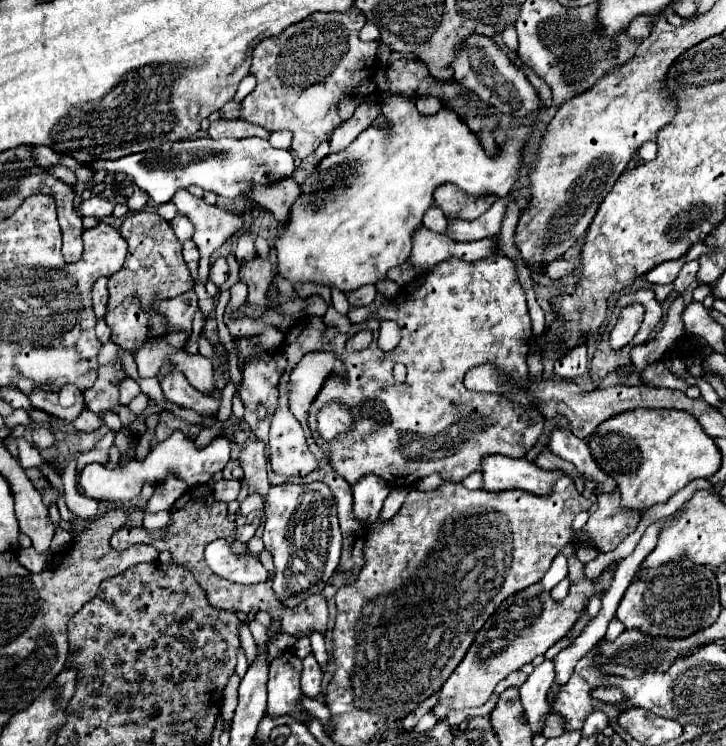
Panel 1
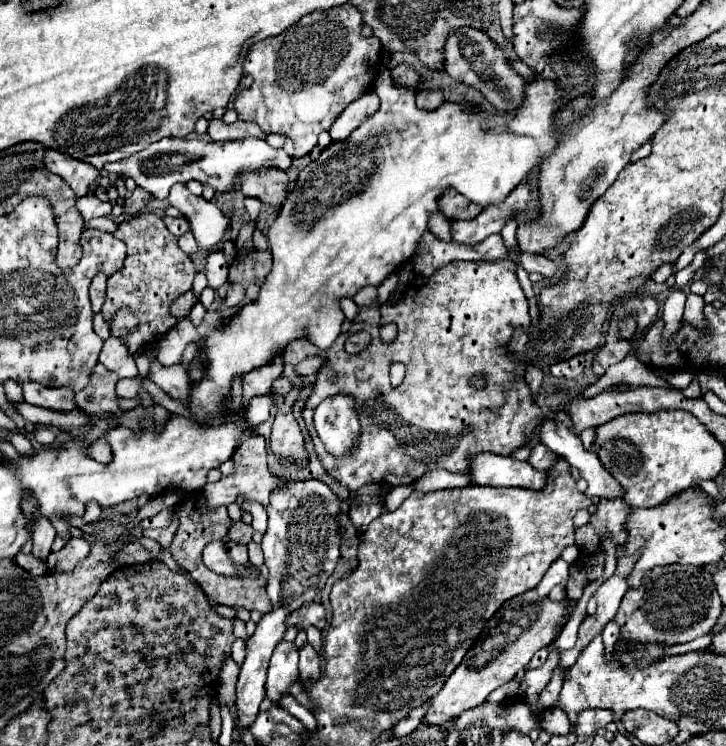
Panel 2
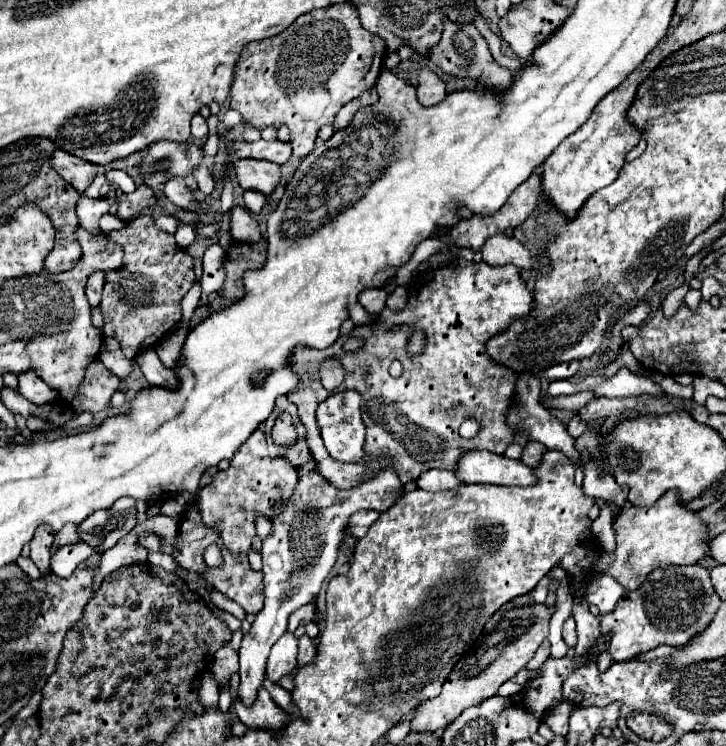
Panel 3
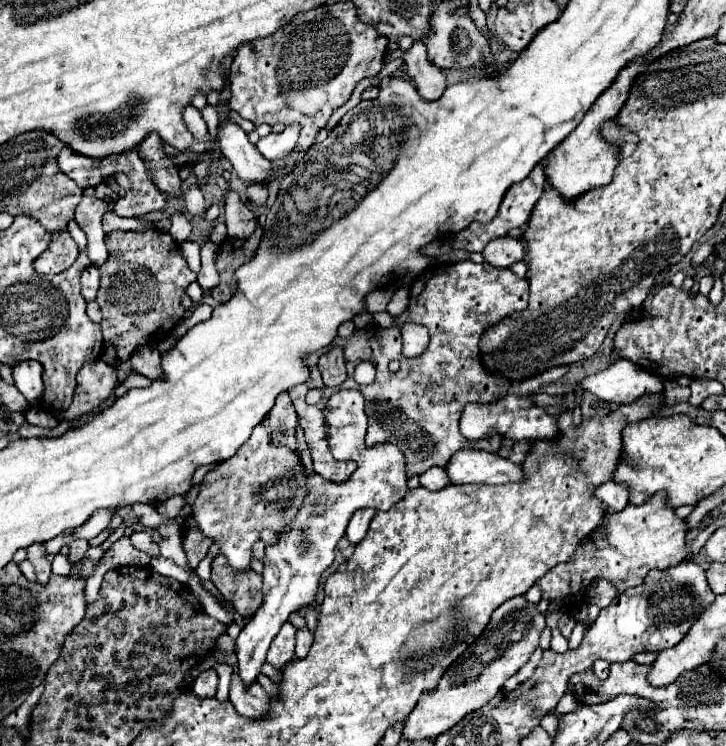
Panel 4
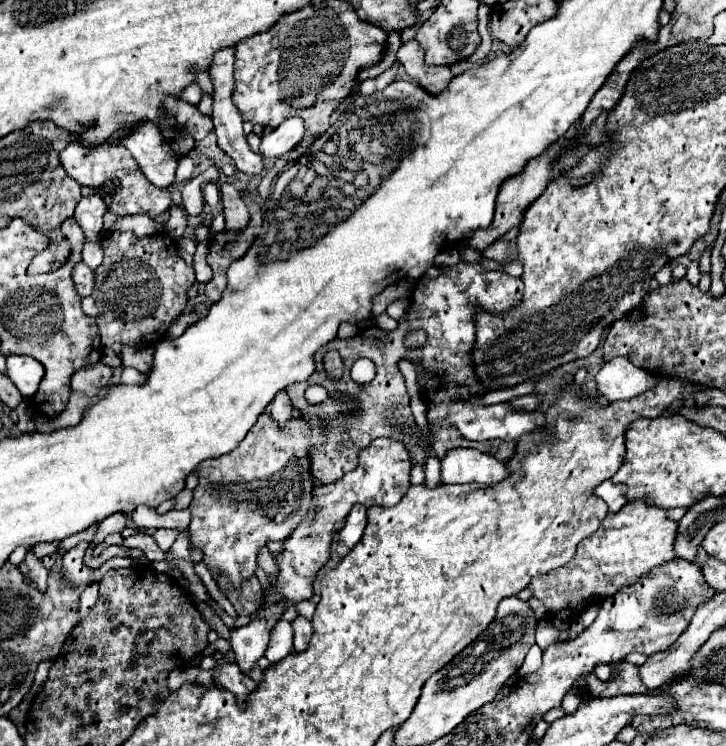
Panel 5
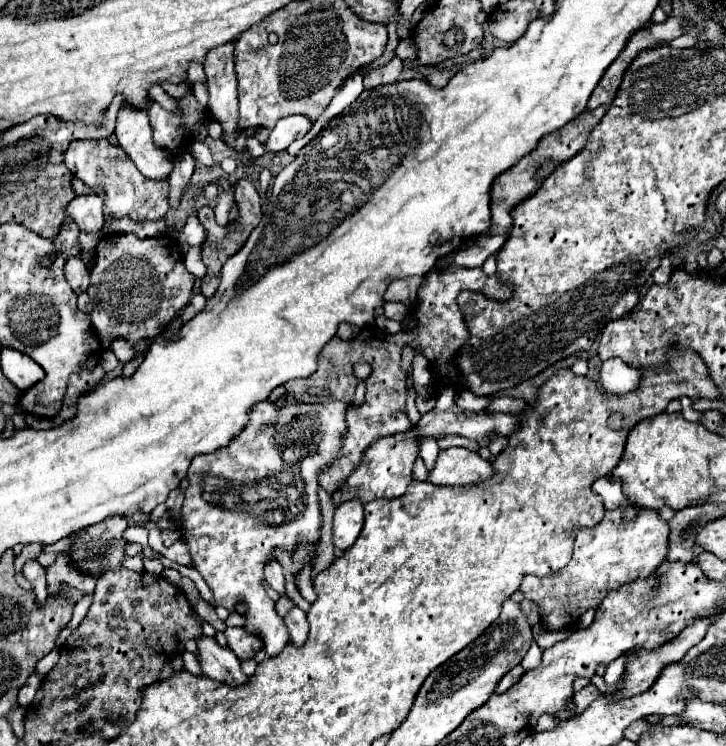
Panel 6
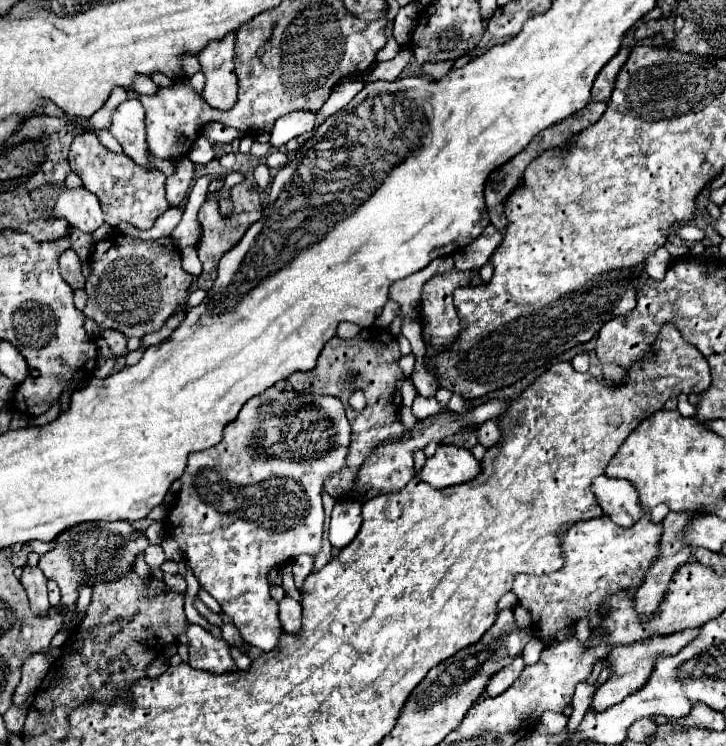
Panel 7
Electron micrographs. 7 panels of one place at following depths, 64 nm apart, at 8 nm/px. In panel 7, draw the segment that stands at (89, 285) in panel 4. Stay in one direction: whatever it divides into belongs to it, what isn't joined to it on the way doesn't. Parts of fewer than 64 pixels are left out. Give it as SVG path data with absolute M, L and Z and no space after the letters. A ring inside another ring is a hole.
M66 250L60 256L60 274L72 288L84 288L84 276L80 270L80 260L74 250Z

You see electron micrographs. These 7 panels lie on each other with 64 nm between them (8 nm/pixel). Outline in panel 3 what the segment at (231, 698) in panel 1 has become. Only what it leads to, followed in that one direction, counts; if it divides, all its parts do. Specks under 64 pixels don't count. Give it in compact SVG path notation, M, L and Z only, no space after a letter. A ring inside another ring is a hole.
M224 642L218 652L214 654L214 660L210 664L212 674L216 676L216 682L222 684L226 680L226 676L232 678L232 674L238 668L238 652L230 646L230 642Z

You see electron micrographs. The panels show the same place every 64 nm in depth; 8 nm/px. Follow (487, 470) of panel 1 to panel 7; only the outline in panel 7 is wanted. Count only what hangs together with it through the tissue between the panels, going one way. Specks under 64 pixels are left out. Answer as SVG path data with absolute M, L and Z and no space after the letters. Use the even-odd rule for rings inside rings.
M438 444L436 454L426 458L416 478L430 484L432 488L446 488L468 482L478 472L480 462L466 448L454 444Z

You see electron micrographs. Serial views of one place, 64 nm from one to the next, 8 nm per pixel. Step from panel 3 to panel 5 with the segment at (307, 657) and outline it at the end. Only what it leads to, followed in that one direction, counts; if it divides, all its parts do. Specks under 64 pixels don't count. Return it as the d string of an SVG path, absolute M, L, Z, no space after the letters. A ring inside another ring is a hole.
M298 616L296 620L292 620L292 630L294 630L294 652L302 652L302 648L306 648L310 642L312 624L304 616Z

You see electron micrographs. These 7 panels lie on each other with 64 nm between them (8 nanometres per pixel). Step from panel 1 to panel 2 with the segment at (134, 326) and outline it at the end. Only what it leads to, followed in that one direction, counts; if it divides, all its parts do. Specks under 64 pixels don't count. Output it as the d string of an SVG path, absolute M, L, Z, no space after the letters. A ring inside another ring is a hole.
M120 310L112 320L112 336L122 338L128 332L128 328L134 328L134 326L136 326L136 318L128 310Z

